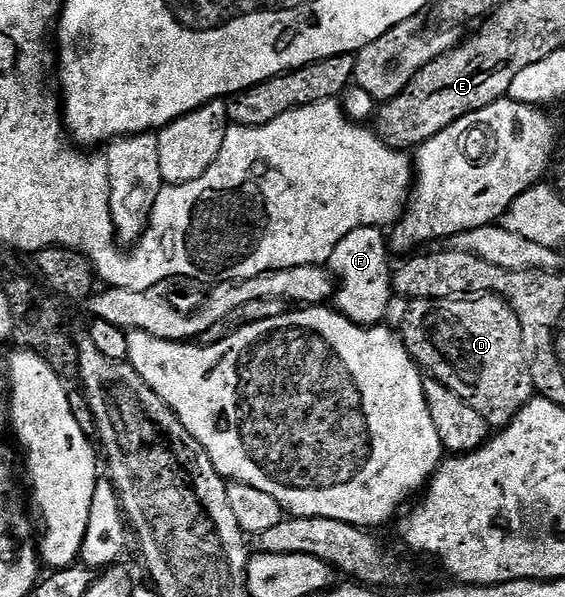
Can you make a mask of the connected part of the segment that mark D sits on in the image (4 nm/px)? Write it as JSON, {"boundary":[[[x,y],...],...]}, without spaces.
{"boundary":[[[483,293],[477,297],[459,297],[456,299],[415,299],[407,307],[410,308],[407,309],[406,316],[402,319],[402,331],[400,330],[400,338],[406,344],[406,352],[414,358],[415,363],[429,378],[440,381],[445,387],[452,389],[452,393],[456,393],[468,405],[472,405],[472,409],[476,409],[476,413],[480,413],[480,417],[484,417],[484,421],[488,421],[491,428],[507,427],[516,417],[516,413],[520,413],[520,409],[524,409],[524,405],[528,405],[530,400],[535,398],[536,392],[532,373],[526,360],[526,350],[522,344],[522,326],[516,313],[505,299],[497,295]]]}

